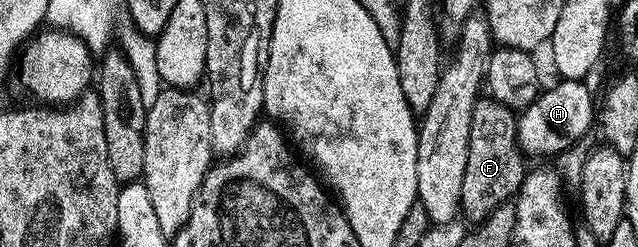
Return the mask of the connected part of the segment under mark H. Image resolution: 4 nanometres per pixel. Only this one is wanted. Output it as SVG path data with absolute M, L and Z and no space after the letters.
M564 80L544 89L535 102L522 109L517 119L517 144L528 157L551 156L574 147L597 118L597 104L584 81Z

